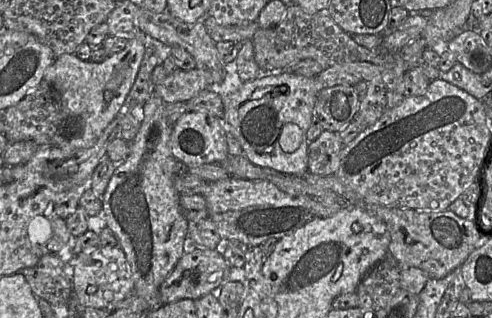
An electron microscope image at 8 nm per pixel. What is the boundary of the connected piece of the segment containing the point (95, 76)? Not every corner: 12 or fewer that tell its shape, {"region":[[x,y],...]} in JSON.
{"region":[[141,37],[101,62],[57,57],[44,81],[68,112],[64,147],[89,149],[124,104]]}

